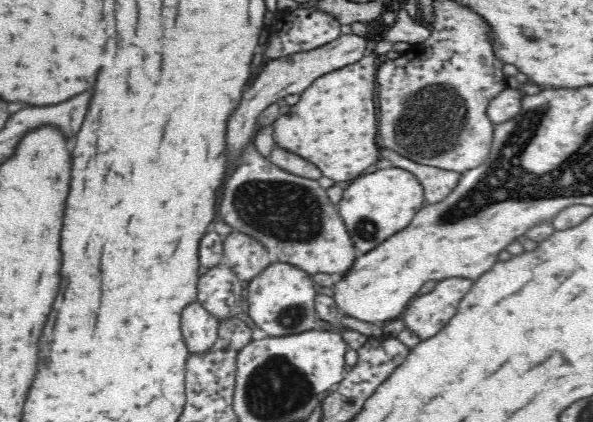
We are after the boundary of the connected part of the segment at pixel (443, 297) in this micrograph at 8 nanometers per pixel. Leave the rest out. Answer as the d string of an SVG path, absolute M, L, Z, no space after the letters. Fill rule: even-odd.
M461 277L441 280L431 292L414 297L399 318L407 329L419 336L419 340L431 338L455 316L461 298L471 286L473 280Z

